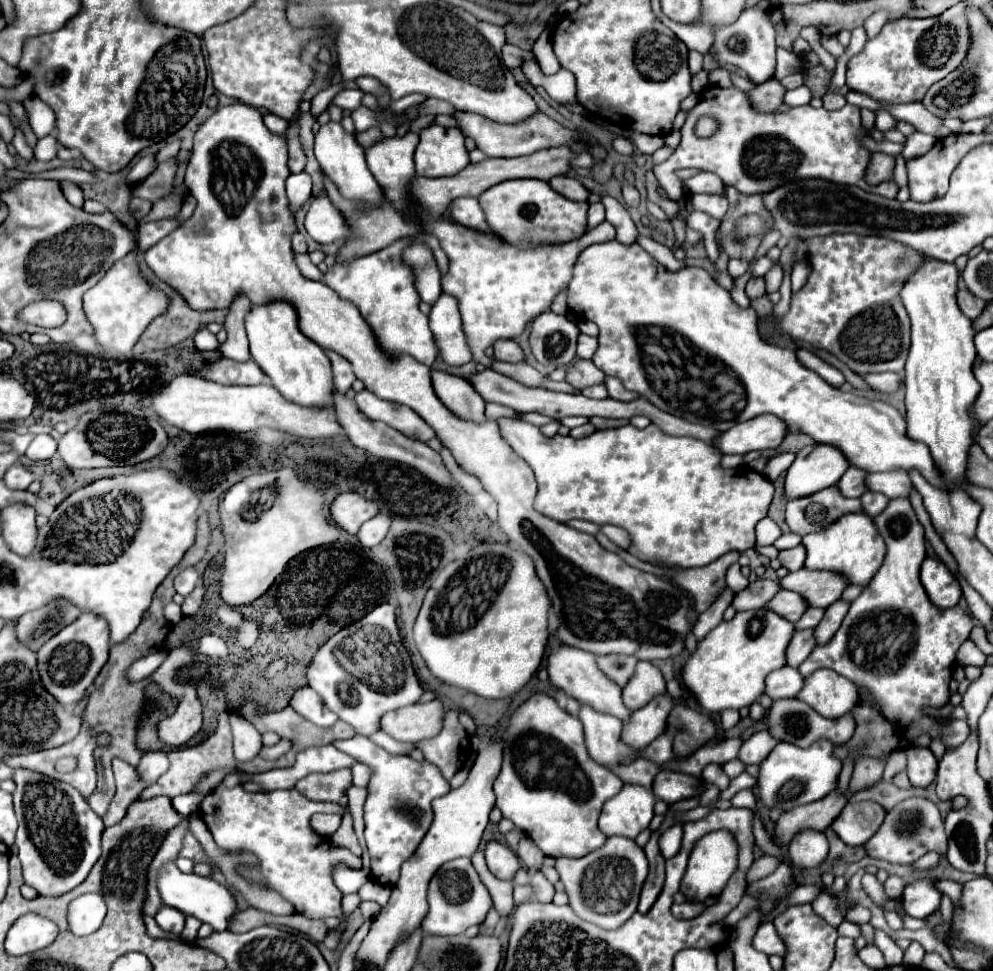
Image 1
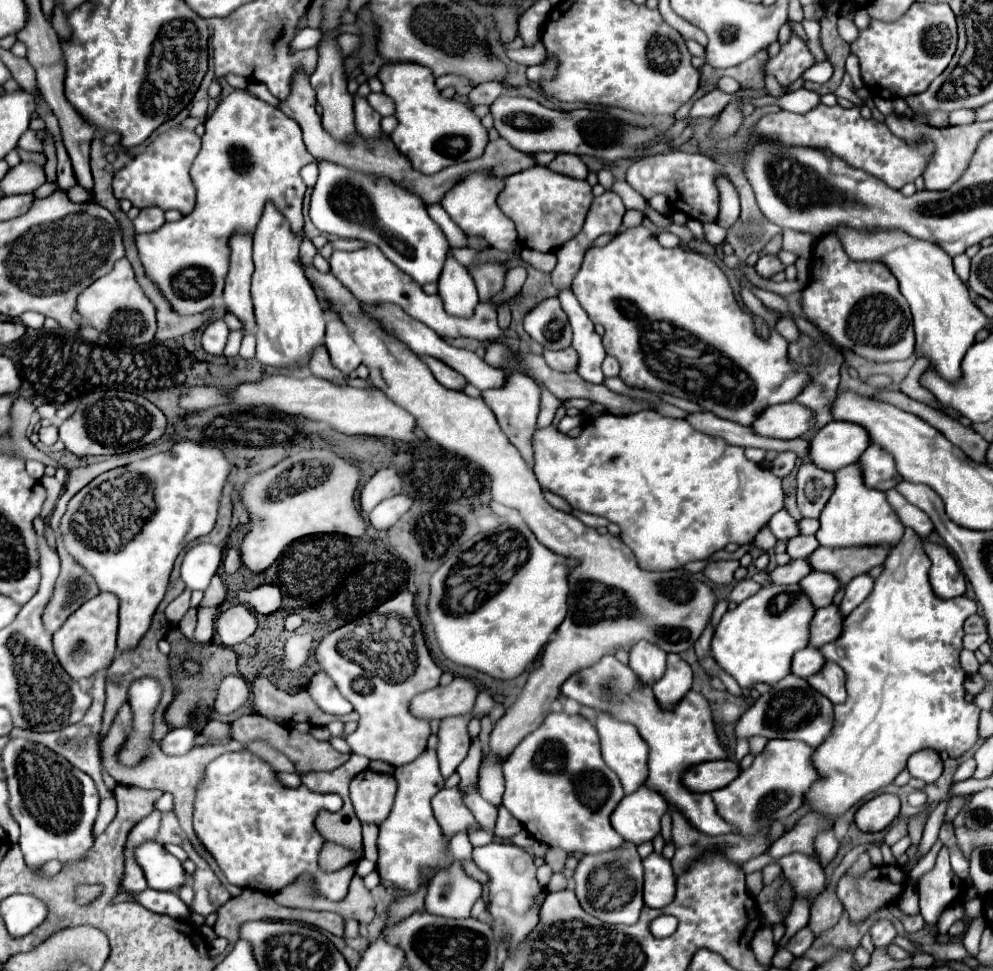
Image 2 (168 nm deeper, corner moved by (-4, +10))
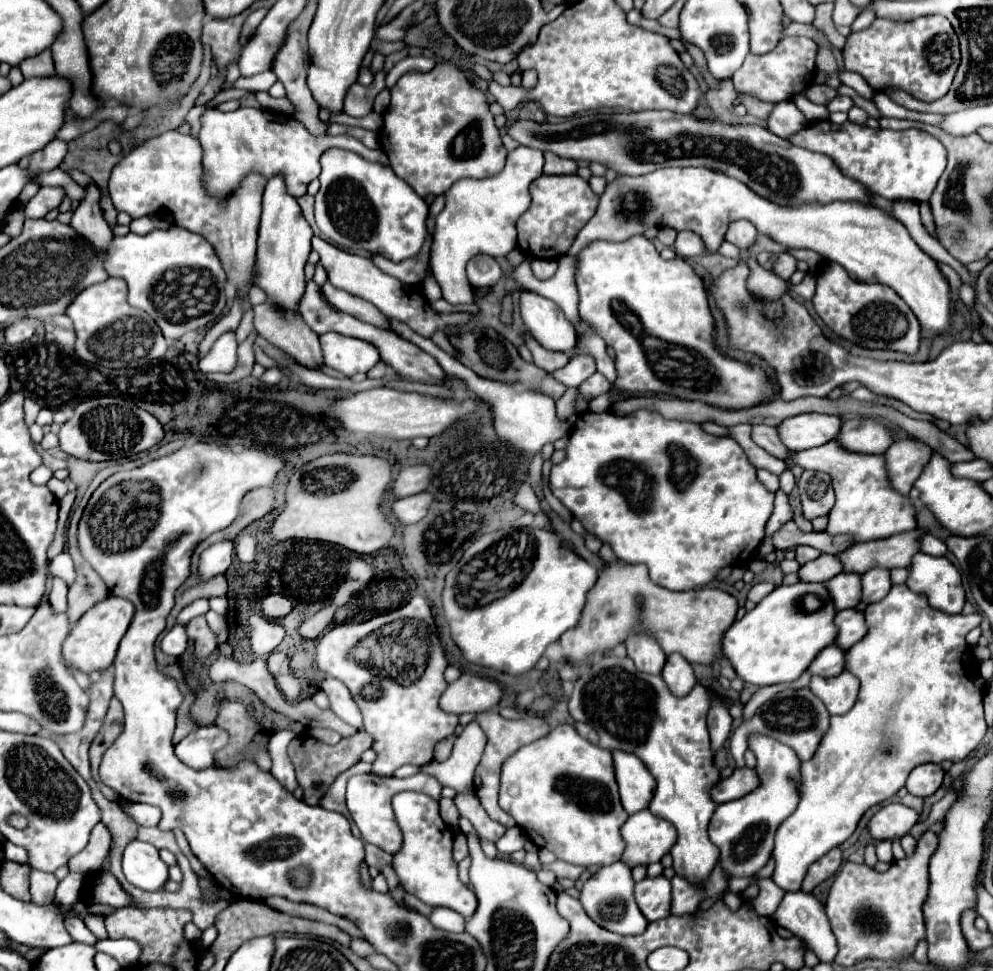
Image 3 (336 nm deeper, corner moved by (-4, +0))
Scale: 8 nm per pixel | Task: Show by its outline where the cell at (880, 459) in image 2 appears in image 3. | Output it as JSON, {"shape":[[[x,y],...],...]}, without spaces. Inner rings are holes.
{"shape":[[[904,436],[894,442],[884,454],[894,490],[908,494],[916,478],[922,474],[924,466],[930,462],[932,454],[934,450],[930,446],[924,446],[924,442],[912,436]]]}

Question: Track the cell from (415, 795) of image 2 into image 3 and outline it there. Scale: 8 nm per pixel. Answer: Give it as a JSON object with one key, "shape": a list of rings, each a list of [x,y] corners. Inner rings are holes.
{"shape":[[[400,792],[392,798],[392,808],[404,834],[404,844],[400,852],[394,854],[394,870],[400,878],[400,886],[430,906],[444,906],[470,918],[476,912],[476,896],[458,878],[452,858],[454,832],[442,822],[438,802],[420,792]]]}

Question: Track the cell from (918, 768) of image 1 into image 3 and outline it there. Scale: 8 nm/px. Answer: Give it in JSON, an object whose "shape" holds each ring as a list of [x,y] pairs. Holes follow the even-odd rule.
{"shape":[[[920,764],[910,772],[906,788],[914,796],[926,798],[940,788],[942,778],[944,778],[944,770],[938,764]]]}

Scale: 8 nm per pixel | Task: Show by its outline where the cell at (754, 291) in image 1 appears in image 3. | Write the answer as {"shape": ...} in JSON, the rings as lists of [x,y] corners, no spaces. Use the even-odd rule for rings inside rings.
{"shape":[[[782,252],[774,262],[774,274],[784,280],[790,280],[790,276],[796,272],[796,262],[798,260],[790,252]]]}

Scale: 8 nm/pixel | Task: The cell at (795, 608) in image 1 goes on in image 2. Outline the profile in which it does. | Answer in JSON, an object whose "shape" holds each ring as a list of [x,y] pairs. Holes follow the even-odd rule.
{"shape":[[[810,572],[808,576],[804,576],[804,580],[800,580],[800,588],[808,592],[808,598],[812,600],[814,608],[822,608],[832,602],[832,596],[840,588],[840,584],[832,574]]]}

